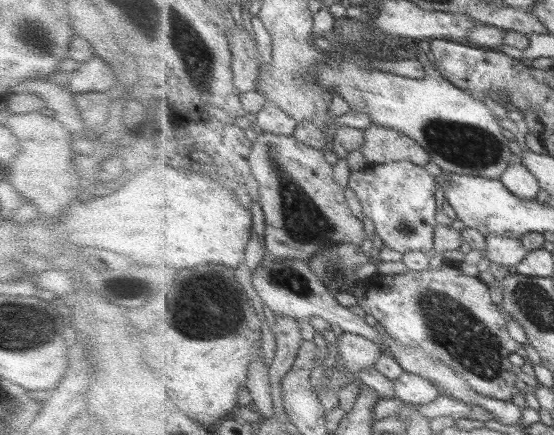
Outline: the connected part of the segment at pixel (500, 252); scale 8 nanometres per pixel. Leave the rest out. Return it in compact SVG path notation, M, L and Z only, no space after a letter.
M488 237L488 257L492 263L501 266L519 266L529 256L530 251L521 239L513 237Z

